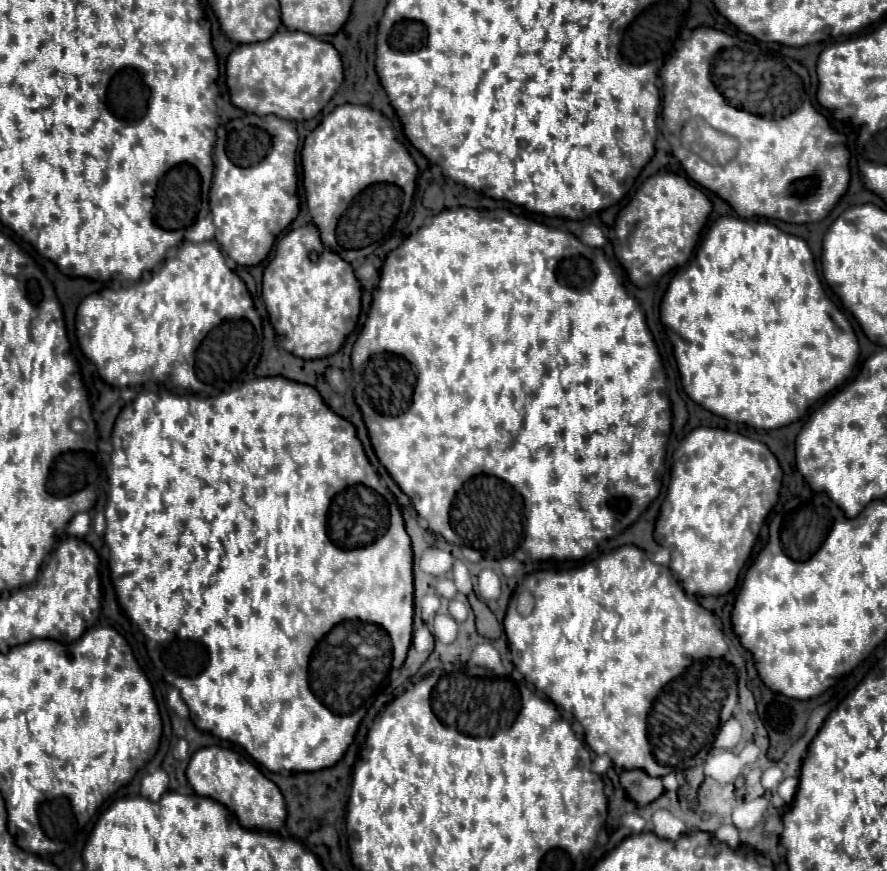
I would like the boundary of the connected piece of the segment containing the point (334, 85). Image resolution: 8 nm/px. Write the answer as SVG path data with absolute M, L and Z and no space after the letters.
M278 30L274 36L270 36L264 42L242 44L228 56L226 62L226 84L234 106L246 112L256 112L258 116L274 114L294 122L314 118L330 102L342 80L344 80L344 70L338 50L330 42L324 42L312 34L298 30Z

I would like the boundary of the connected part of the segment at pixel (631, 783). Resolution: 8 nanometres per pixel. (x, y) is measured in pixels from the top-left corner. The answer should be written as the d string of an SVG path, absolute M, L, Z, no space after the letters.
M624 770L620 774L620 784L638 806L654 802L664 792L662 778L652 778L644 770Z

